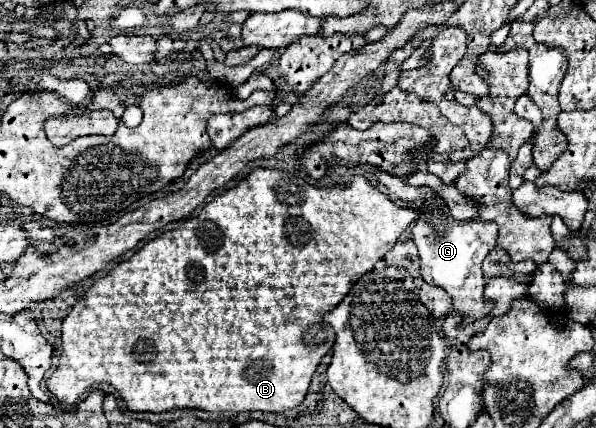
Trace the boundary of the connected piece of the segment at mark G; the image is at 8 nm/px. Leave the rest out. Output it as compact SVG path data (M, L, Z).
M442 199L424 207L418 221L412 227L414 243L420 251L420 275L426 283L442 287L450 297L458 313L466 323L482 319L492 311L492 303L484 301L484 277L482 261L494 249L498 239L498 227L490 221L456 221Z

